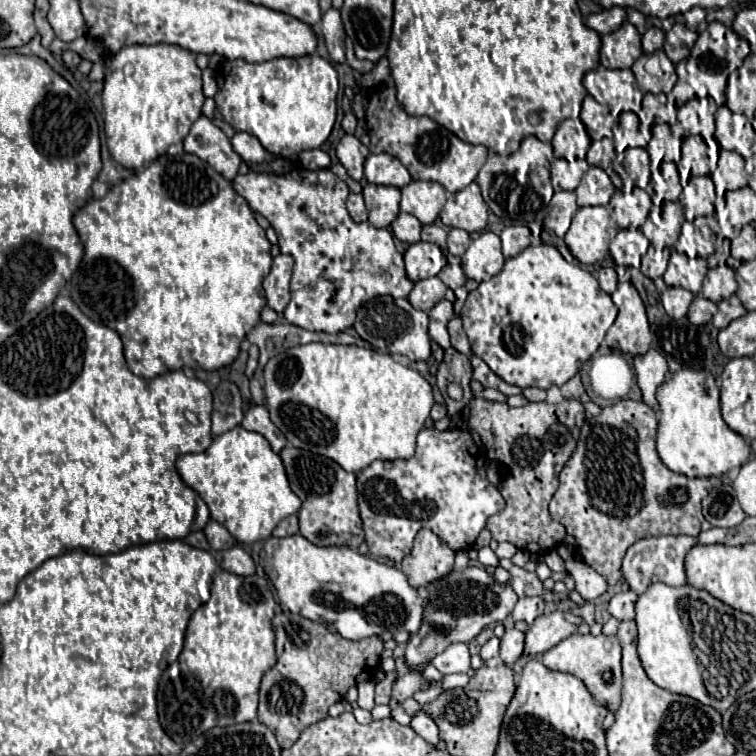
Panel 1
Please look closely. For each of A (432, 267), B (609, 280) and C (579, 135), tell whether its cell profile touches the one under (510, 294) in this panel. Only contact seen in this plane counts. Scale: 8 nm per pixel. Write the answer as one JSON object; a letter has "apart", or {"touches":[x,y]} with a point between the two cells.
{"A":"apart","B":{"touches":[600,286]},"C":"apart"}

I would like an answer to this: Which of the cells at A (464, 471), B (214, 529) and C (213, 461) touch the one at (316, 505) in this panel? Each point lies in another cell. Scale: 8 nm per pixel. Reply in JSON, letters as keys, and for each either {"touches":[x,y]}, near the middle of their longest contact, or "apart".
{"A":{"touches":[358,507]},"B":"apart","C":{"touches":[289,483]}}

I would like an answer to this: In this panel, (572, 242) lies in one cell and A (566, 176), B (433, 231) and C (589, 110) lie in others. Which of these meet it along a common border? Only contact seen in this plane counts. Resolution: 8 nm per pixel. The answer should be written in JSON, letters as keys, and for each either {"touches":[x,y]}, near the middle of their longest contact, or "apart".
{"A":"apart","B":"apart","C":"apart"}

